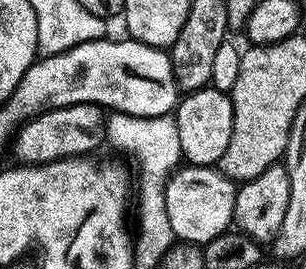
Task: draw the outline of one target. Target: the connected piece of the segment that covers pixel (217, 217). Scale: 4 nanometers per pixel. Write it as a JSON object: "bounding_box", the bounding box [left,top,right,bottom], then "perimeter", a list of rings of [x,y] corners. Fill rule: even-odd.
{"bounding_box":[165,165,238,244],"perimeter":[[[182,165],[169,178],[165,189],[167,200],[167,216],[171,220],[171,232],[174,239],[185,244],[204,244],[215,240],[219,235],[226,233],[233,226],[233,213],[235,212],[235,196],[238,183],[221,173],[220,169],[212,166]]]}

